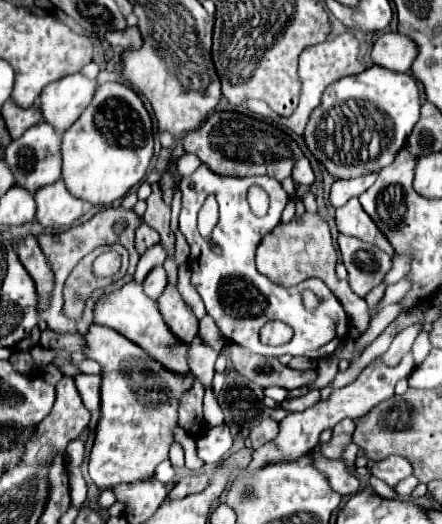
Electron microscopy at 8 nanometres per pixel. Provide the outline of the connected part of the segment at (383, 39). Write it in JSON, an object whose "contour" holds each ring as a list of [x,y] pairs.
{"contour":[[[387,32],[377,38],[371,50],[371,60],[387,70],[409,72],[419,54],[419,46],[399,32]]]}

